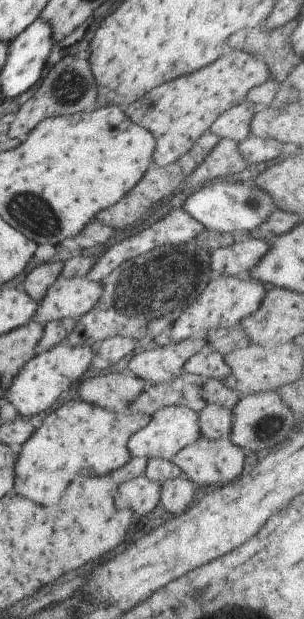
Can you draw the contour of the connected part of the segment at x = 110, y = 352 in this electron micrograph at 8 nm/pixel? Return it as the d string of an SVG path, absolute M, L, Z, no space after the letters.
M115 336L103 340L94 348L90 368L104 370L110 368L116 362L120 362L124 356L132 354L136 347L136 340L130 337Z

